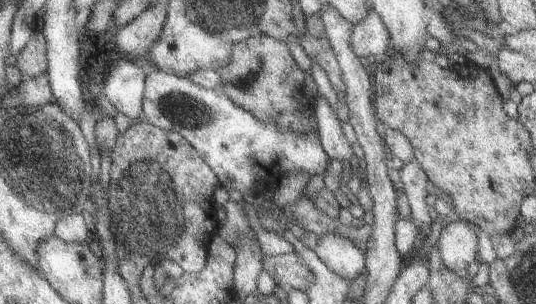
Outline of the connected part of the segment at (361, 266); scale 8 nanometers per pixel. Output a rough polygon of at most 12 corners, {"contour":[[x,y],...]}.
{"contour":[[338,233],[320,237],[315,250],[332,271],[358,279],[367,251]]}

